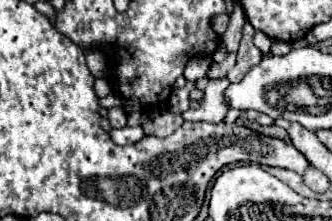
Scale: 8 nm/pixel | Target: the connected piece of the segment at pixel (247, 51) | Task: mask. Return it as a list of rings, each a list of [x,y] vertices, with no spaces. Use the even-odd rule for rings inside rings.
[[[245,24],[243,36],[237,50],[237,62],[235,62],[233,70],[227,74],[229,82],[239,82],[255,64],[265,58],[265,54],[253,44],[253,34],[255,34],[255,28],[251,24]]]

